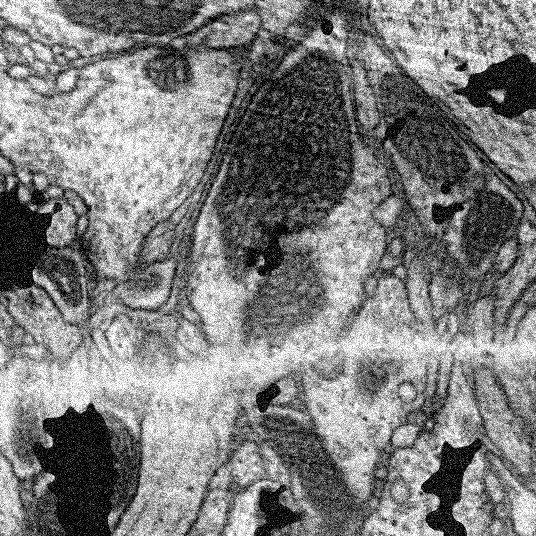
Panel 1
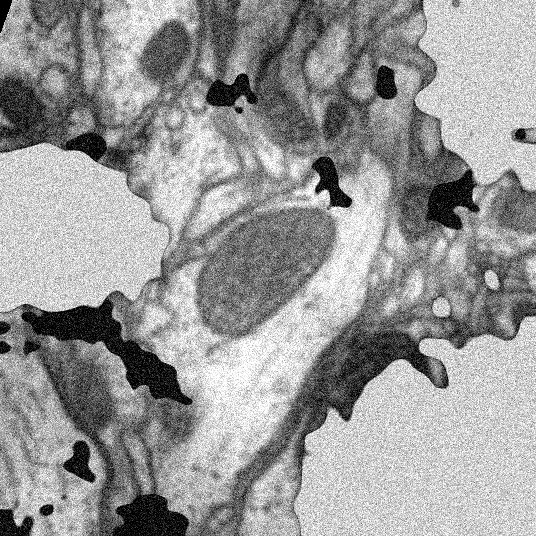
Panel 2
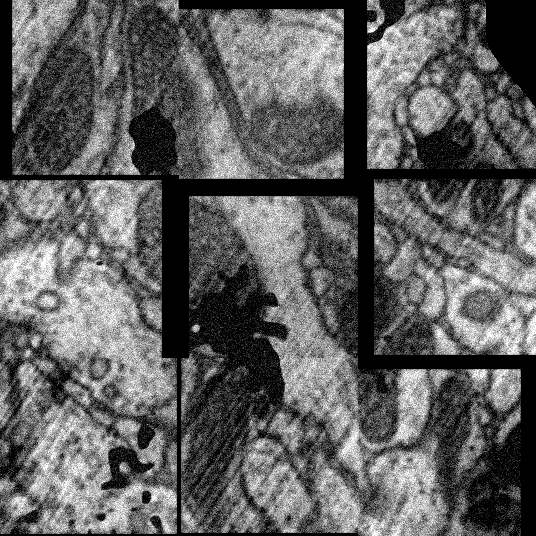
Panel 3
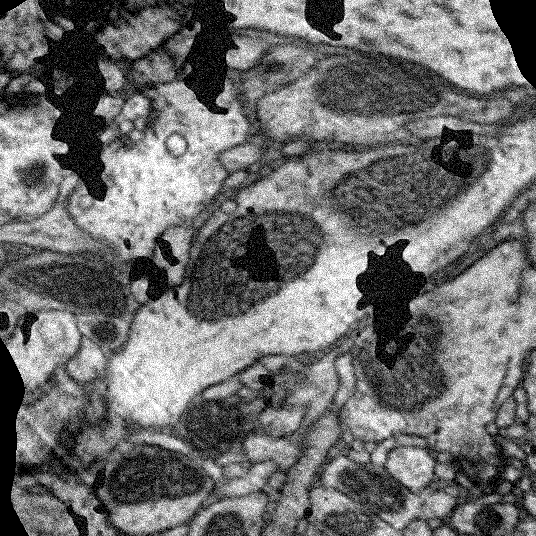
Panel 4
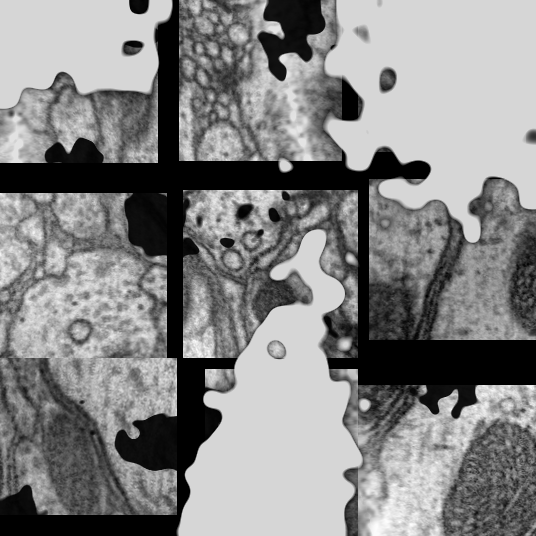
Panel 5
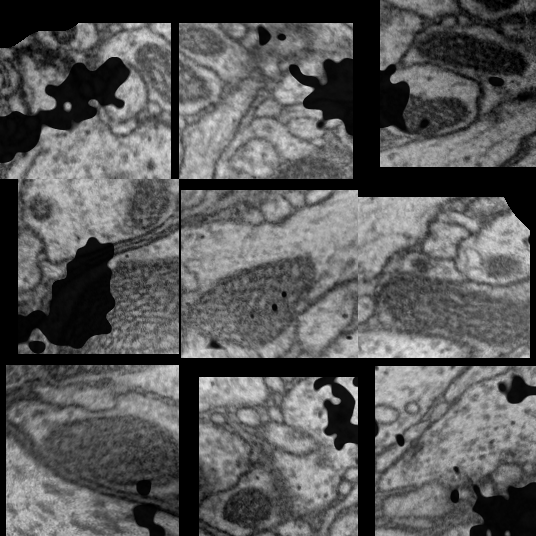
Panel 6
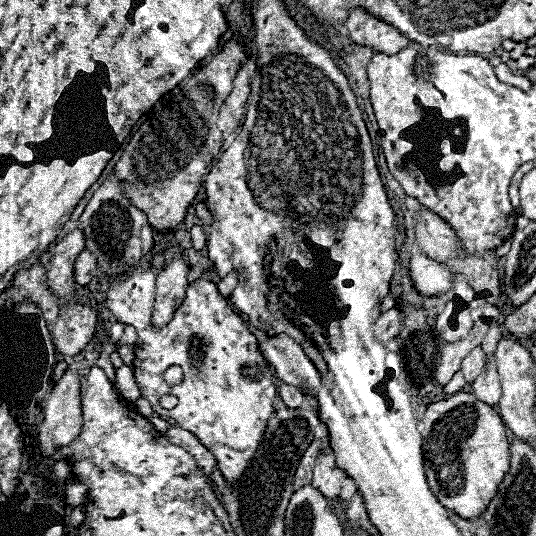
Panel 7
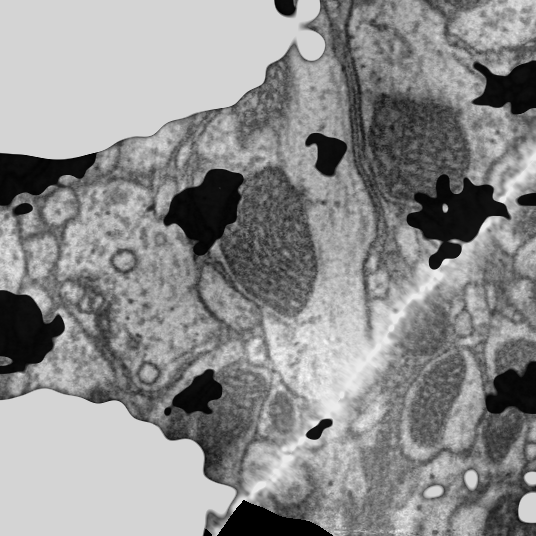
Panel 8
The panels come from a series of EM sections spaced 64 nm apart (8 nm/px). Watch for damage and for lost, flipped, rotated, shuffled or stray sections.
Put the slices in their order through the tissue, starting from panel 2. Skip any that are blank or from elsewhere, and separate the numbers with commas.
2, 5, 8, 4, 3, 6, 7, 1

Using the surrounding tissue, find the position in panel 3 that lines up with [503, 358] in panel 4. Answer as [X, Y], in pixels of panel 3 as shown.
[301, 26]

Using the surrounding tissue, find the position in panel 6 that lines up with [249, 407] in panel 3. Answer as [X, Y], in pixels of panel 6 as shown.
[420, 276]

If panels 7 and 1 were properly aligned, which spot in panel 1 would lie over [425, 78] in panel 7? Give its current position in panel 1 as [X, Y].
[167, 75]

